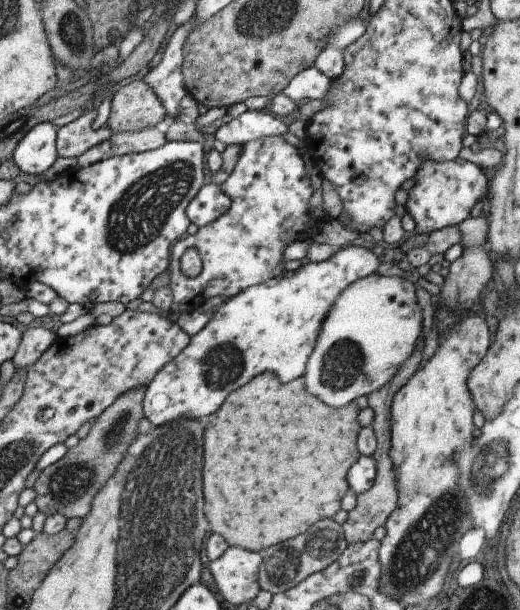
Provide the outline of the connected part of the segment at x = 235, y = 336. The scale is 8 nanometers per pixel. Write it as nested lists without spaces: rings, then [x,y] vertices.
[[[344,245],[335,250],[329,259],[323,262],[307,262],[294,271],[285,271],[264,283],[250,286],[235,296],[225,300],[216,308],[209,321],[195,335],[191,335],[187,346],[173,357],[144,388],[142,416],[160,427],[181,419],[199,420],[215,412],[225,396],[235,388],[247,384],[255,374],[273,372],[279,382],[289,382],[301,377],[321,321],[328,313],[332,302],[347,289],[352,282],[376,273],[378,257],[362,247]]]

